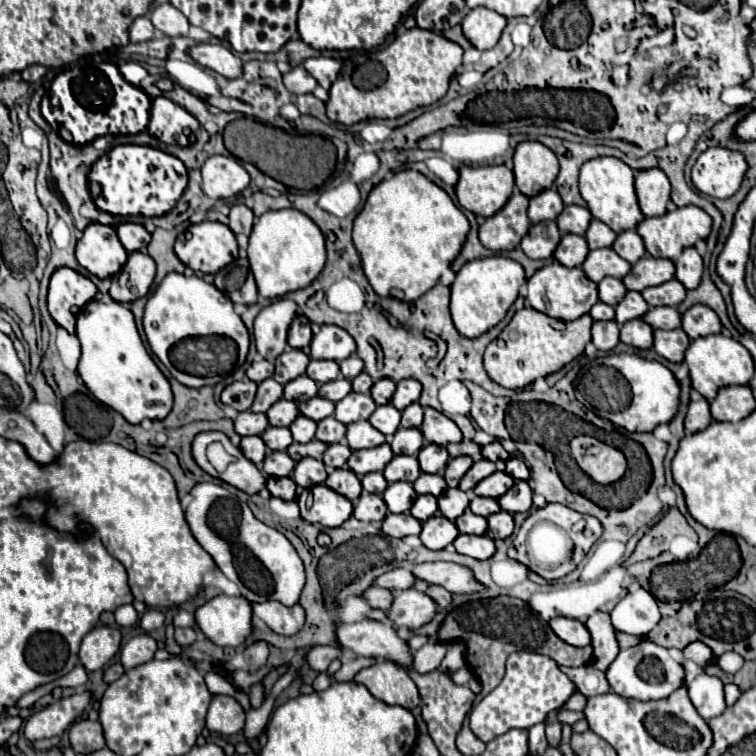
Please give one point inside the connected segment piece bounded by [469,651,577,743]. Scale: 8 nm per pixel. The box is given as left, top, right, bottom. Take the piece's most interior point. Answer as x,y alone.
533,686

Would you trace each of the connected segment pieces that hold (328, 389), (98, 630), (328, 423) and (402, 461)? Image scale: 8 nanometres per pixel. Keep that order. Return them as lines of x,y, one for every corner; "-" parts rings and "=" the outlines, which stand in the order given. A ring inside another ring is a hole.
339,377
339,379
329,381
329,383
319,387
319,397
325,397
325,399
329,399
333,403
341,401
349,393
351,393
351,381
345,379
345,377
=
97,625
83,637
79,661
87,671
97,671
119,651
119,645
121,645
119,629
=
325,417
317,423
317,435
315,439
331,445
331,443
343,443
345,441
345,425
339,423
335,417
=
395,455
391,459
391,463
385,467
383,471
385,479
389,483
395,483
395,481
405,481
405,483
413,483
419,475
421,475
421,467
419,467
419,461
415,457
409,457
409,455

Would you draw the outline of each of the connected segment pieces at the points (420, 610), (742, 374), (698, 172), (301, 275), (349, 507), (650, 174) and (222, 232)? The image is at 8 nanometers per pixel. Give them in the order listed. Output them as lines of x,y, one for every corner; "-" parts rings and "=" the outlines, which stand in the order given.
407,589
407,591
395,593
393,603
385,611
385,615
395,627
409,627
415,631
433,619
435,609
437,605
425,593
=
721,333
693,339
685,351
685,363
689,367
689,377
693,389
697,389
703,397
713,399
717,389
727,385
747,385
755,373
755,361
751,353
735,339
725,337
=
711,147
701,153
693,165
691,179
701,193
717,199
729,199
739,189
745,171
747,163
741,153
723,147
=
297,209
267,211
255,219
247,255
259,295
275,299
307,287
321,273
325,265
325,237
319,227
=
327,485
303,489
297,495
297,503
301,507
301,517
321,527
341,527
353,513
353,503
=
659,167
635,171
635,193
645,217
659,217
667,211
669,191
669,179
663,171
659,171
=
197,223
185,233
185,241
175,243
177,257
195,273
215,275
238,257
238,244
233,231
223,223

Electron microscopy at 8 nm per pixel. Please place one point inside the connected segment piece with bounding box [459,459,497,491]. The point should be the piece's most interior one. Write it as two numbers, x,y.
481,469

